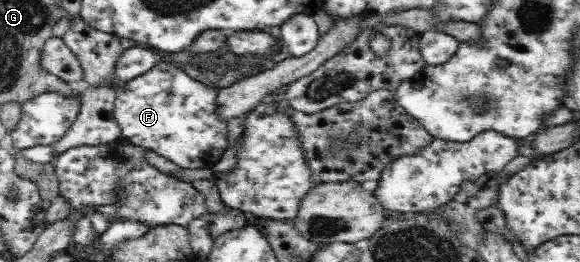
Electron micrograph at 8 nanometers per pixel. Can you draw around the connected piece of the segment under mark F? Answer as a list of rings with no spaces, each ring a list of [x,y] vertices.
[[[160,60],[152,70],[116,89],[114,116],[121,137],[160,154],[181,168],[210,168],[228,149],[228,128],[218,113],[217,89],[190,78],[176,64]]]

